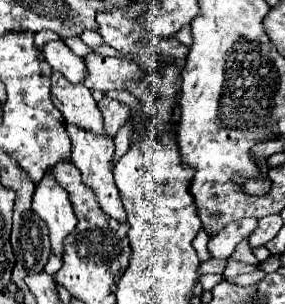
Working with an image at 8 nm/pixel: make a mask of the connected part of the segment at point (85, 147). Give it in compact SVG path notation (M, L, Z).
M67 125L67 133L69 133L69 137L71 137L71 161L73 161L73 165L81 171L83 183L89 185L89 187L95 191L97 201L99 201L101 209L103 209L107 215L111 215L113 219L125 221L125 213L123 213L119 189L115 187L113 171L111 171L111 157L113 157L113 151L115 151L113 139L103 137L103 135L97 135L97 133L93 133L93 131L85 131L85 129L81 129L81 127L73 127L73 125Z

